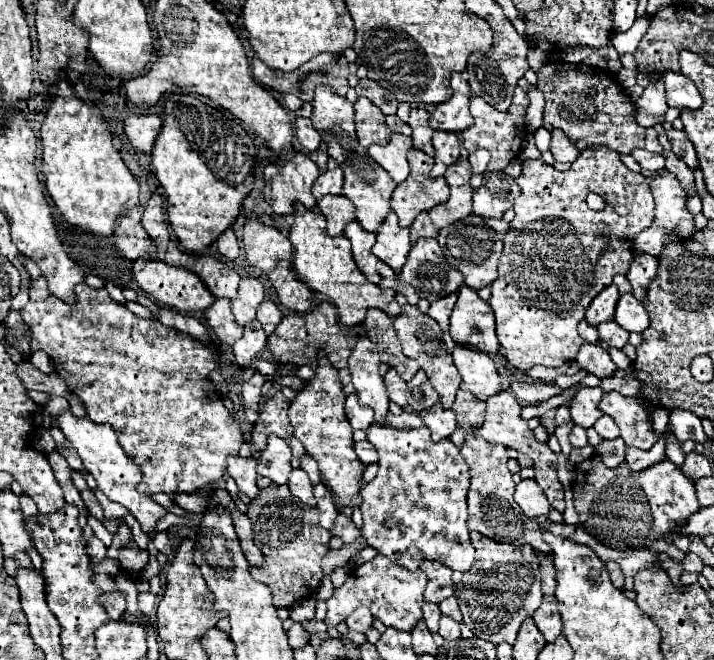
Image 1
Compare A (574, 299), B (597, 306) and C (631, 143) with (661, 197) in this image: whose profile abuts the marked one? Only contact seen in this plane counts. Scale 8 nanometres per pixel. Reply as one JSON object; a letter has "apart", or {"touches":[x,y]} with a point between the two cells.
{"A":{"touches":[654,214]},"B":"apart","C":"apart"}

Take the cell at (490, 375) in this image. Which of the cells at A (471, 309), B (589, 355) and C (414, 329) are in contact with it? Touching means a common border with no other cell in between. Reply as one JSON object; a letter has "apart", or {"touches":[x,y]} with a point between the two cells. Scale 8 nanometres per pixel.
{"A":{"touches":[474,349]},"B":"apart","C":{"touches":[457,370]}}

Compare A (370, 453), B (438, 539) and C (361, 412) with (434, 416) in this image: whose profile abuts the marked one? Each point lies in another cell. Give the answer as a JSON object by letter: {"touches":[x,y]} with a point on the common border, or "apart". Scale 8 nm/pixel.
{"A":"apart","B":{"touches":[431,436]},"C":"apart"}

